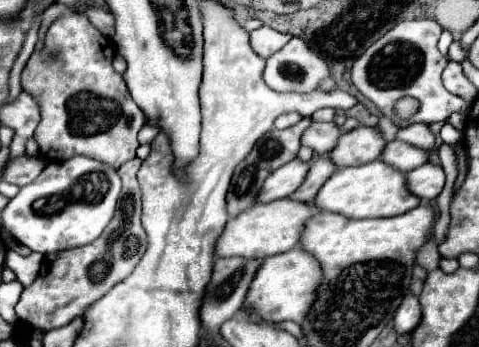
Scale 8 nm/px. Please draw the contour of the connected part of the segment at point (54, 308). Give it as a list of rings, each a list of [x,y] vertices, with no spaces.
[[[136,157],[132,161],[126,161],[118,169],[118,175],[122,177],[122,193],[118,199],[118,207],[114,219],[94,243],[70,251],[50,253],[44,257],[38,279],[22,291],[16,305],[20,321],[28,323],[30,327],[42,329],[64,327],[74,317],[84,315],[86,307],[104,297],[118,281],[126,279],[134,271],[146,251],[146,233],[140,225],[140,189],[136,181],[136,171],[140,163],[142,161]]]

